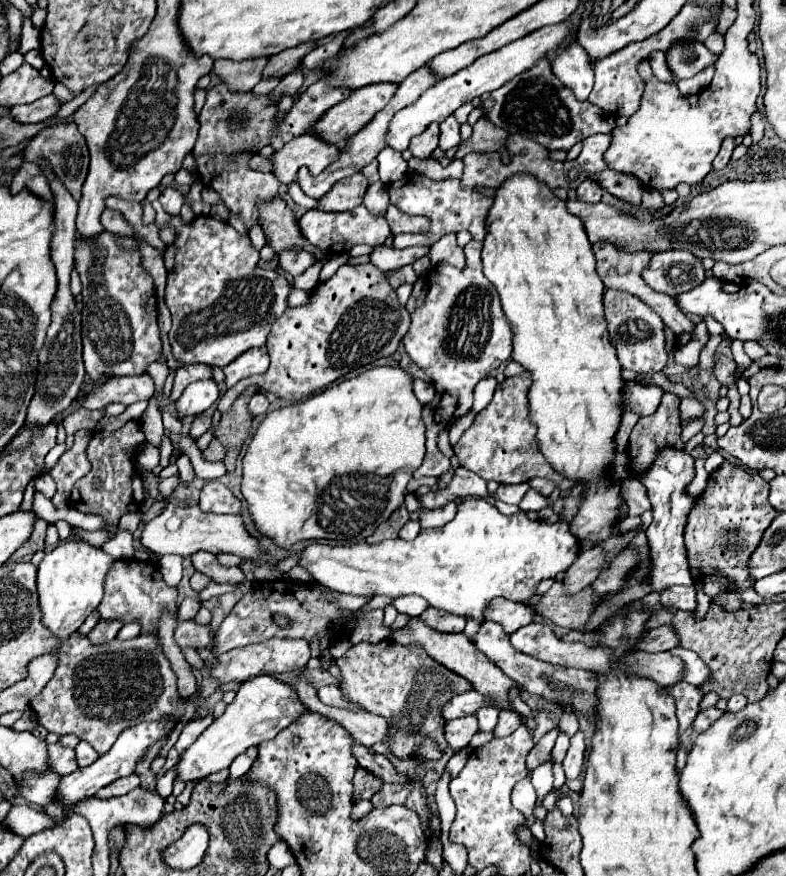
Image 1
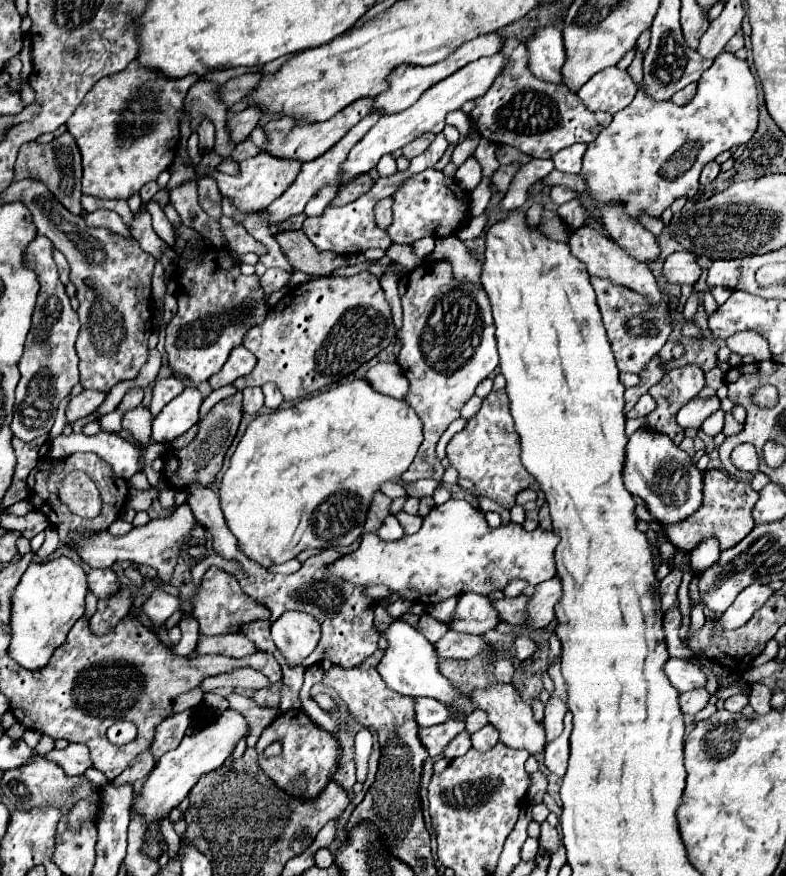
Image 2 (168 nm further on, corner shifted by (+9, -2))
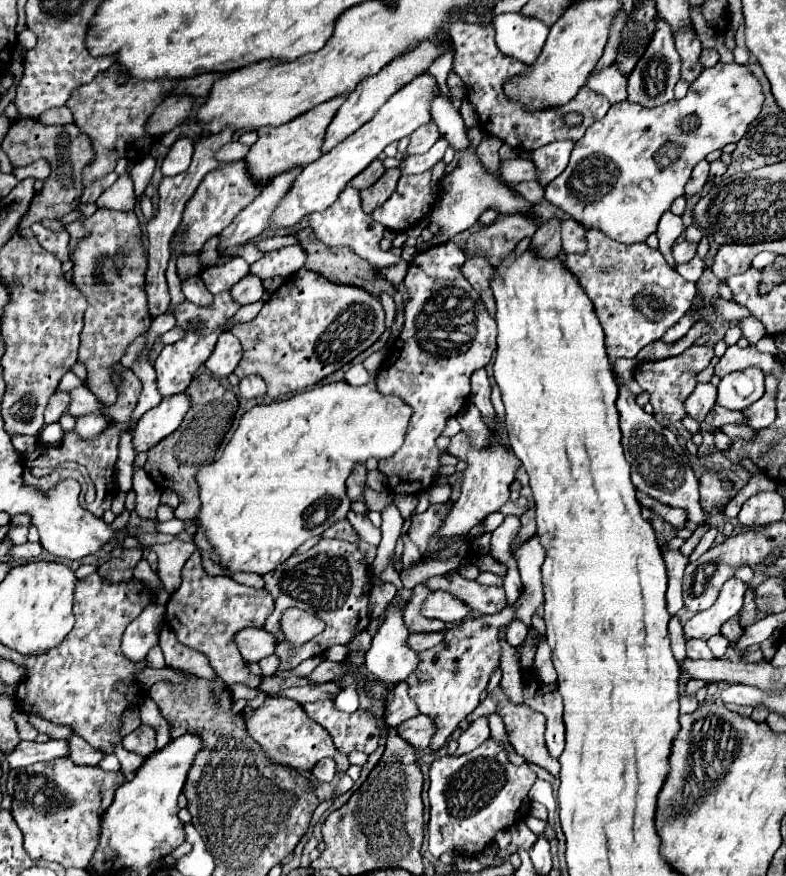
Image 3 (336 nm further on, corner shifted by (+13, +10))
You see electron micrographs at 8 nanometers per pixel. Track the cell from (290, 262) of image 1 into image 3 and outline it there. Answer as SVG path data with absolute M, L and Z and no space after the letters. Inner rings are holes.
M245 275L239 283L233 285L231 289L231 295L233 299L239 303L239 305L247 305L247 303L253 303L253 301L259 301L263 297L263 279L257 277L257 275Z

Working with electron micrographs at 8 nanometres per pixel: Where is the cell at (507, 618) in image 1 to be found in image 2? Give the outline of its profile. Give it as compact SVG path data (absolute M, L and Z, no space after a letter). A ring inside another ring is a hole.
M463 593L457 599L453 619L447 623L449 629L469 635L483 635L501 623L491 599L477 593Z

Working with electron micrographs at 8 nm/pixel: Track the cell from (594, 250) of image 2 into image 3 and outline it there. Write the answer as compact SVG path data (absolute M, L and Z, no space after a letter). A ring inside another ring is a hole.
M565 219L563 221L563 231L561 231L563 253L565 255L569 255L569 253L585 253L585 233L587 233L587 229L577 225L577 221Z

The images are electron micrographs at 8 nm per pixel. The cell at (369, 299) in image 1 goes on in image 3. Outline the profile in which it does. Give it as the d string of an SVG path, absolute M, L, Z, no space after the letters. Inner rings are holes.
M299 269L291 277L283 281L283 285L271 295L271 299L263 305L259 315L249 323L235 323L231 333L243 345L243 359L235 367L239 371L239 379L255 373L265 379L269 387L269 395L273 399L285 397L289 393L301 391L309 385L319 383L333 371L341 369L345 363L353 361L359 353L369 349L385 331L385 311L381 307L381 299L373 297L369 291L355 285L337 285L329 279L313 273L309 269Z

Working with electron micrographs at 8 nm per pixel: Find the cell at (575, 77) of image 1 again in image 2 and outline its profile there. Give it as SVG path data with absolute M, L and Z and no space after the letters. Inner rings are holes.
M553 25L539 27L523 43L529 51L529 61L527 61L529 71L537 79L561 83L561 65L565 61L561 29Z

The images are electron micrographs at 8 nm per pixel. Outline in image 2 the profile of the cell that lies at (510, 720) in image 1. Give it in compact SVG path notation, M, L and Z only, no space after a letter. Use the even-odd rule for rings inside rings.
M485 725L483 729L479 729L471 735L471 743L479 751L493 749L497 745L497 741L499 741L499 733L497 733L497 729L493 729L493 725Z

